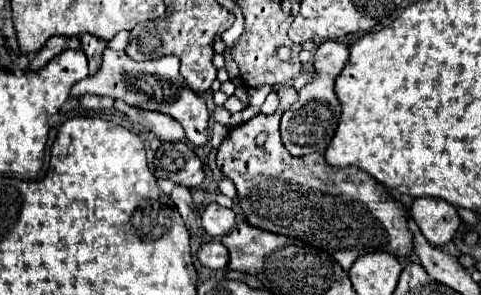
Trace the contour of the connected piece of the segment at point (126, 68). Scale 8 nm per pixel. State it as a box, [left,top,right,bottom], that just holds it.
[70,48,208,146]

